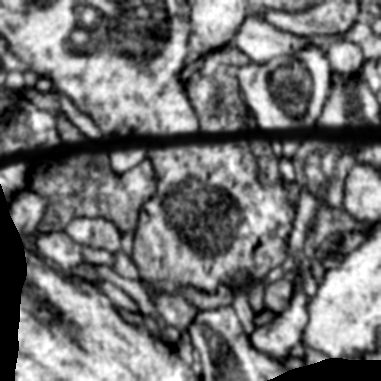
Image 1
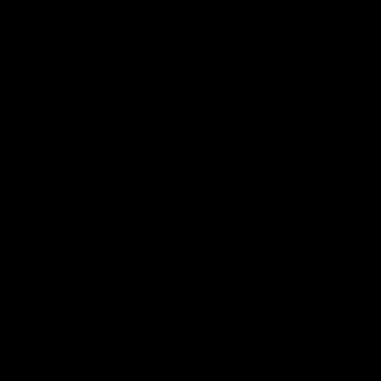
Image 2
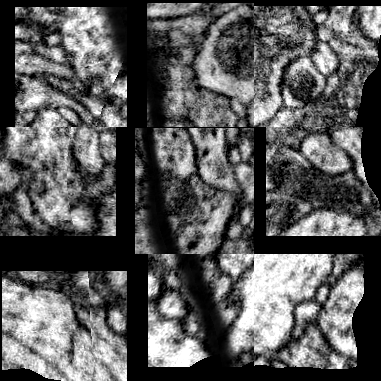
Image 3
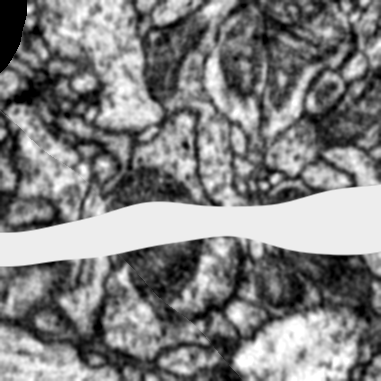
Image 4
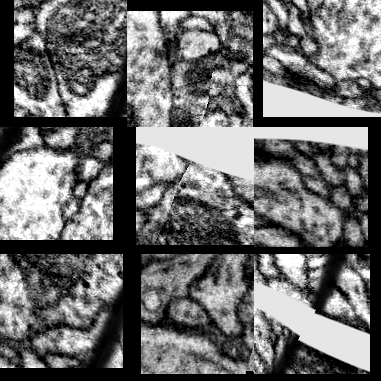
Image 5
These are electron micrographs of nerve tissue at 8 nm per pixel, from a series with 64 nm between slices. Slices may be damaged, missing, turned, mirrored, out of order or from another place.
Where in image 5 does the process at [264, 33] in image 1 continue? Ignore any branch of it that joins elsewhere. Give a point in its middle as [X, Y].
[192, 45]

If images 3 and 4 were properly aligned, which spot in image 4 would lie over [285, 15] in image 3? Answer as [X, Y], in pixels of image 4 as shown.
[311, 14]

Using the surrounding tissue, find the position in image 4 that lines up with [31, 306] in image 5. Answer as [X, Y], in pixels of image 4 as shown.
[159, 335]

